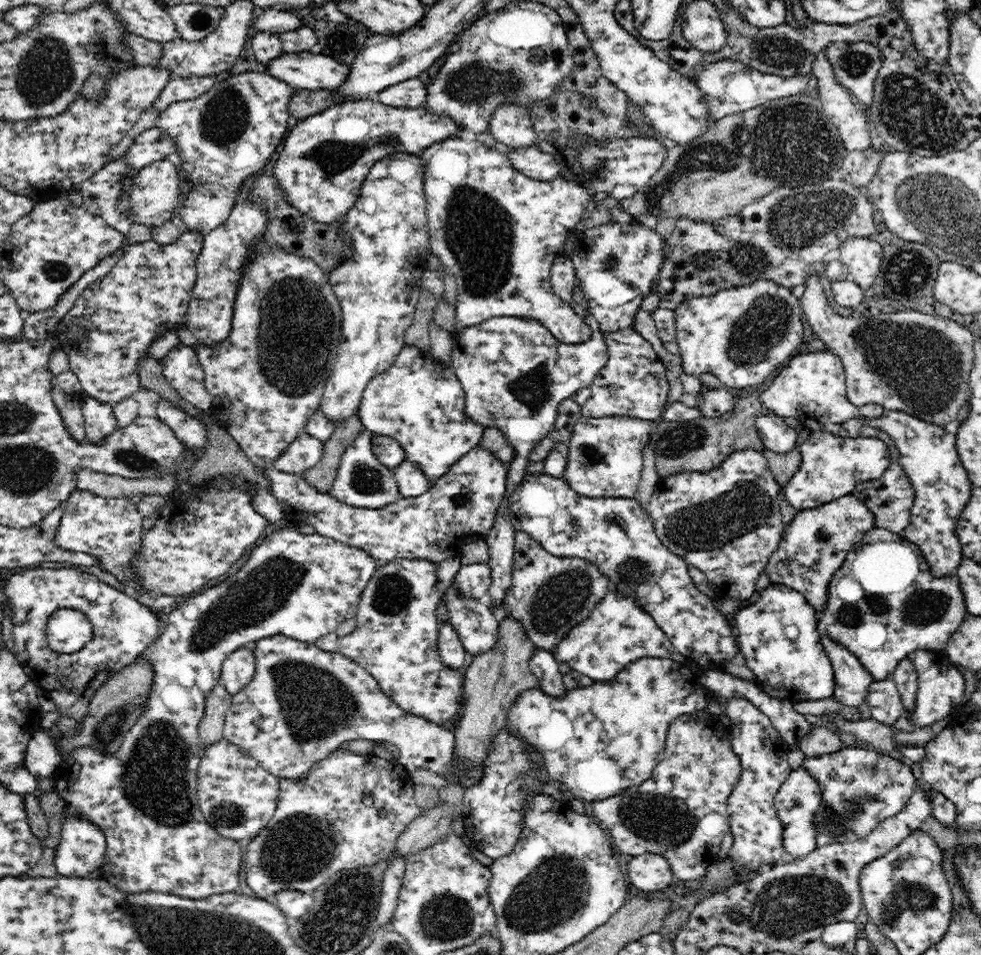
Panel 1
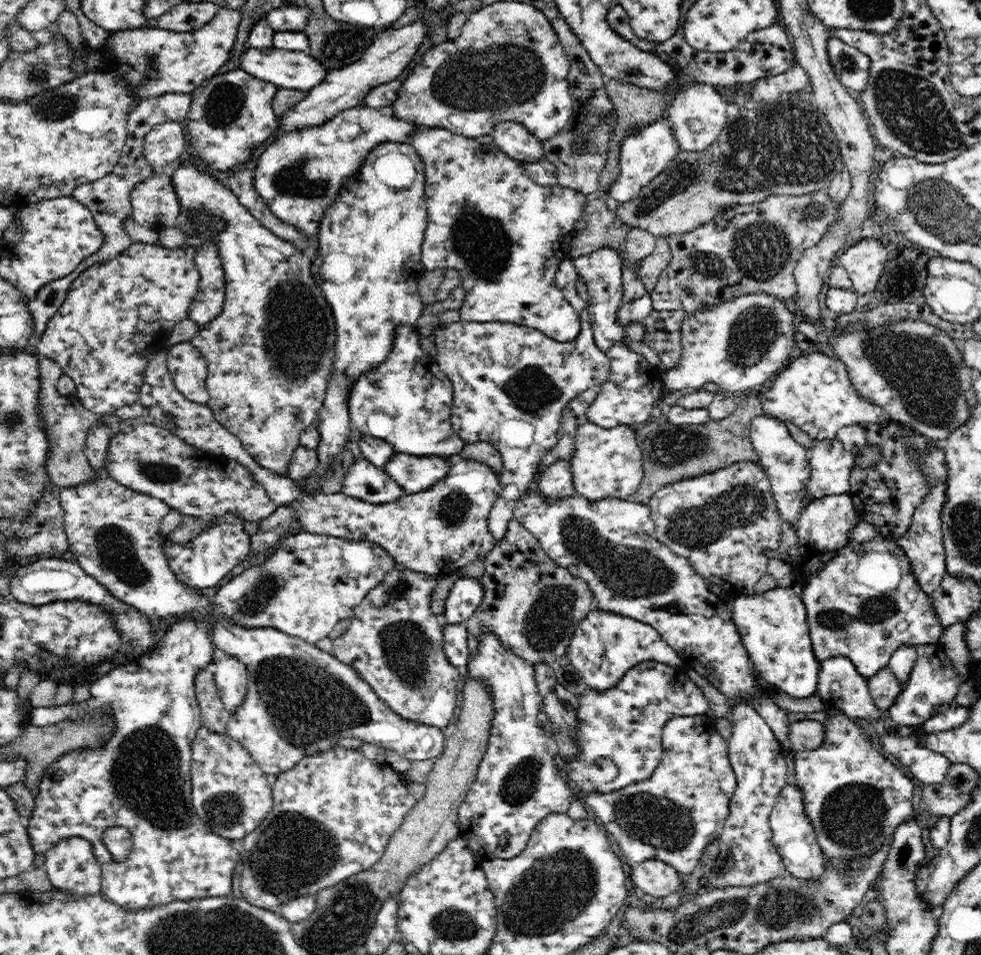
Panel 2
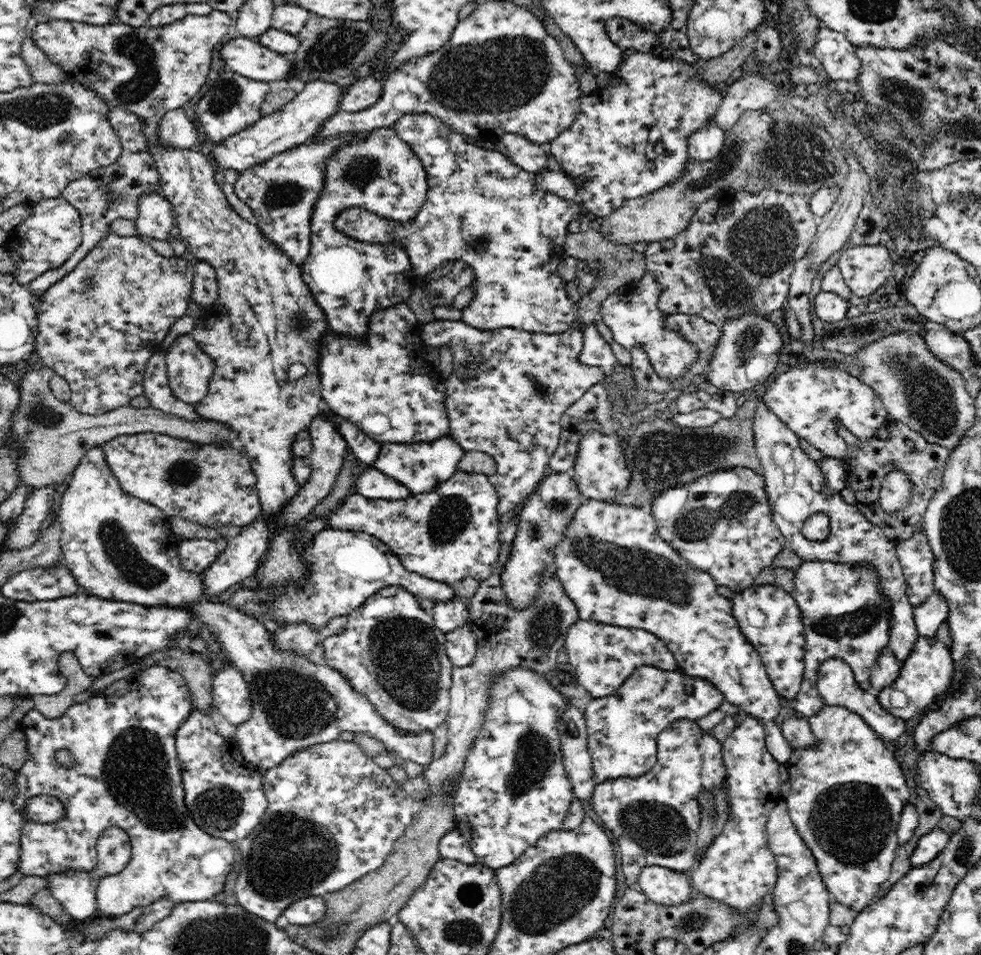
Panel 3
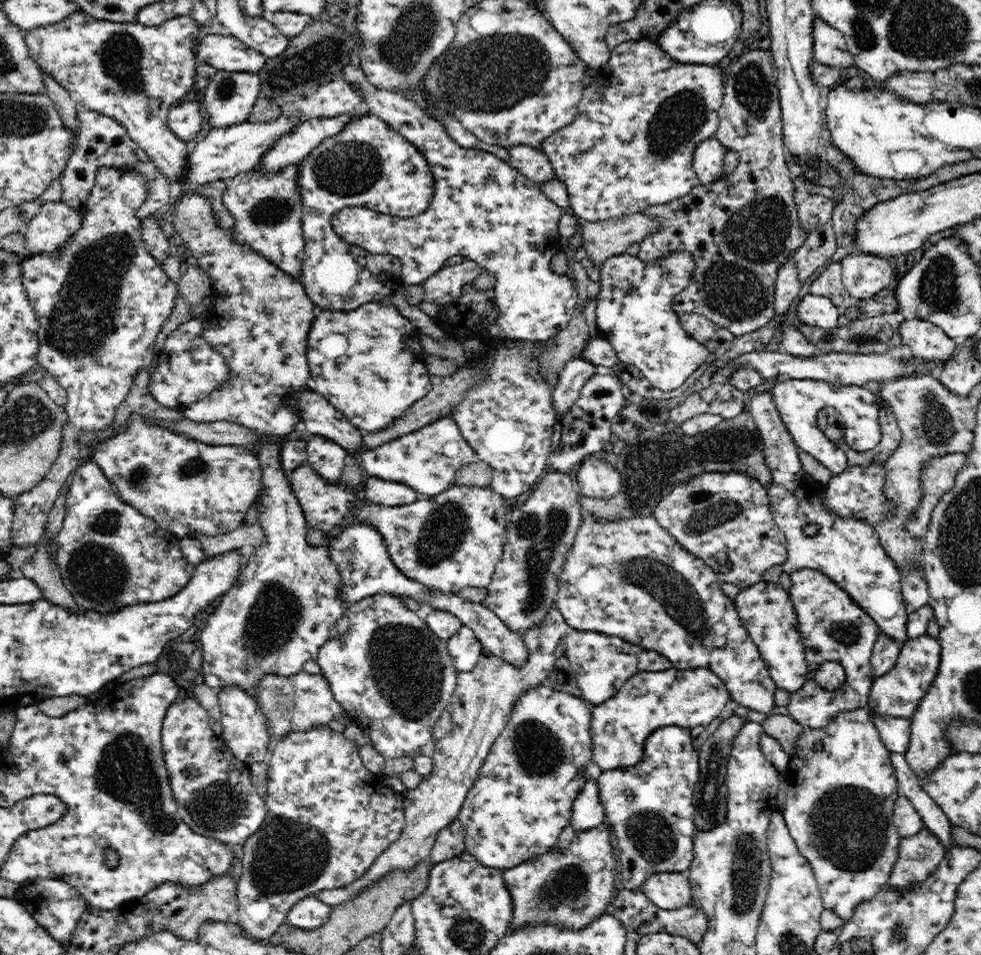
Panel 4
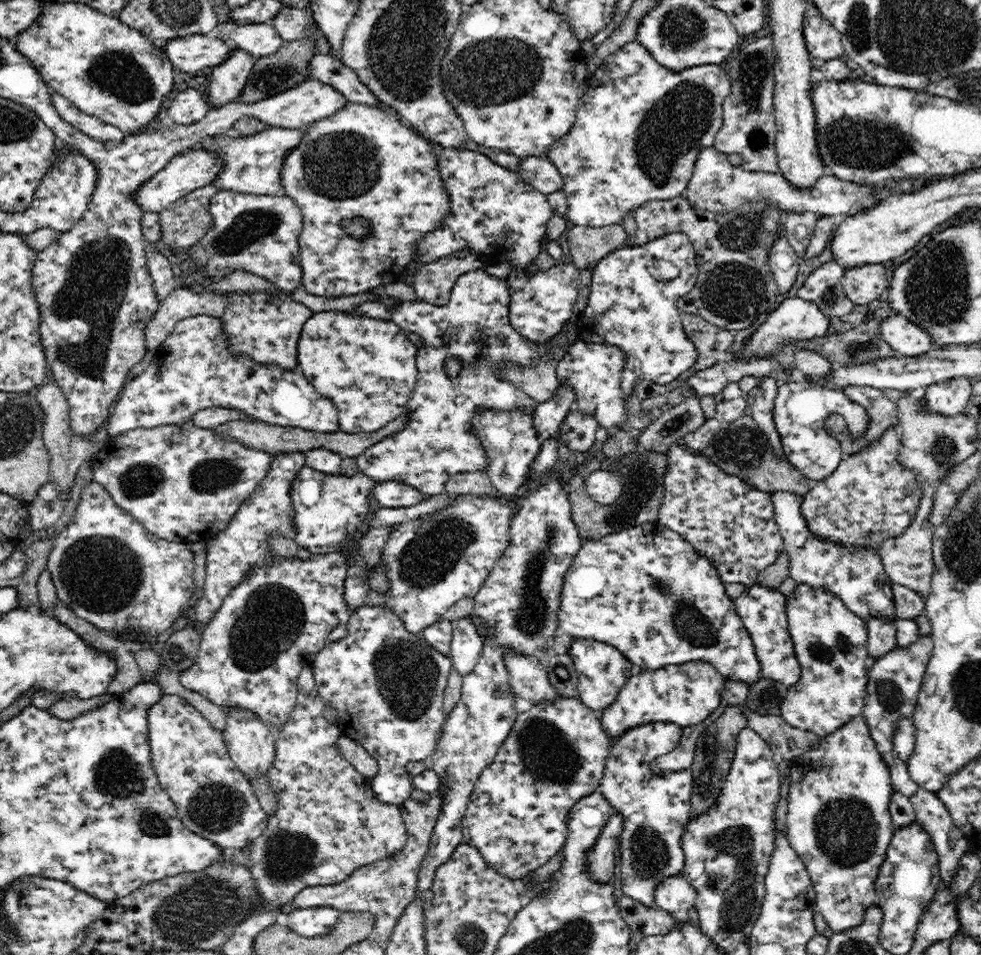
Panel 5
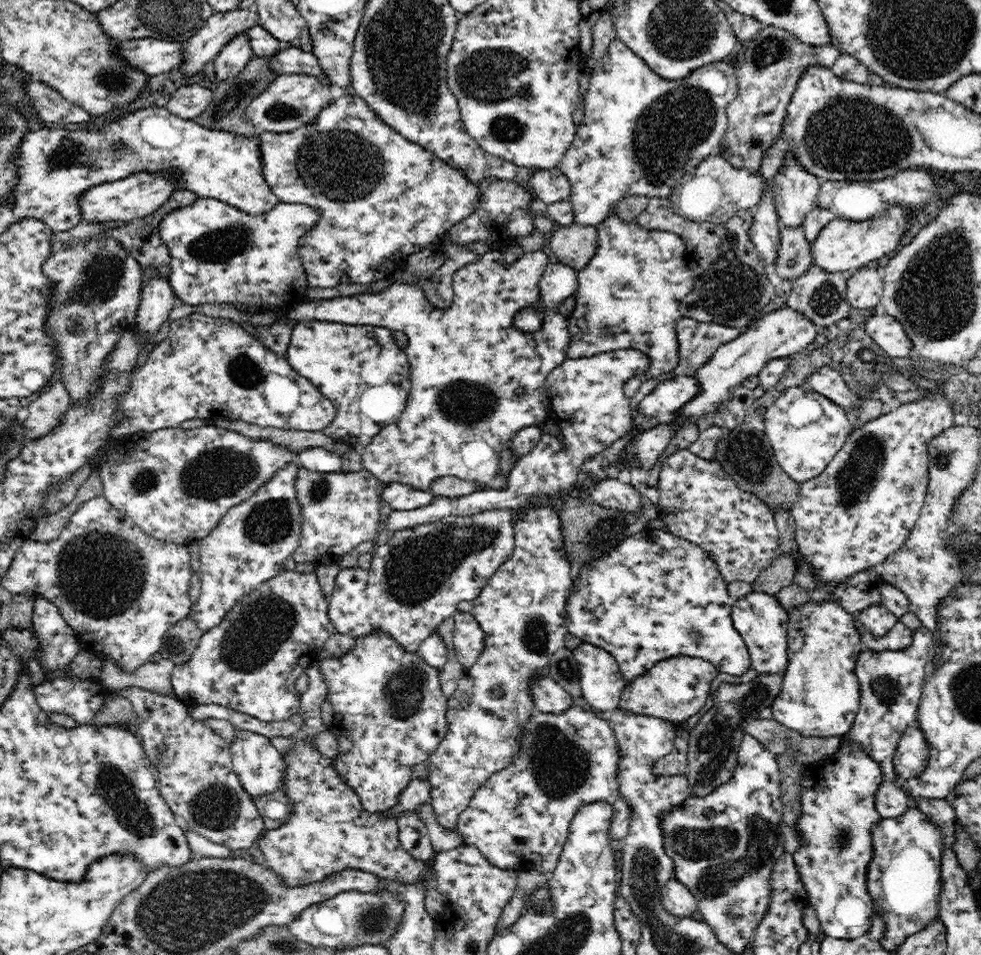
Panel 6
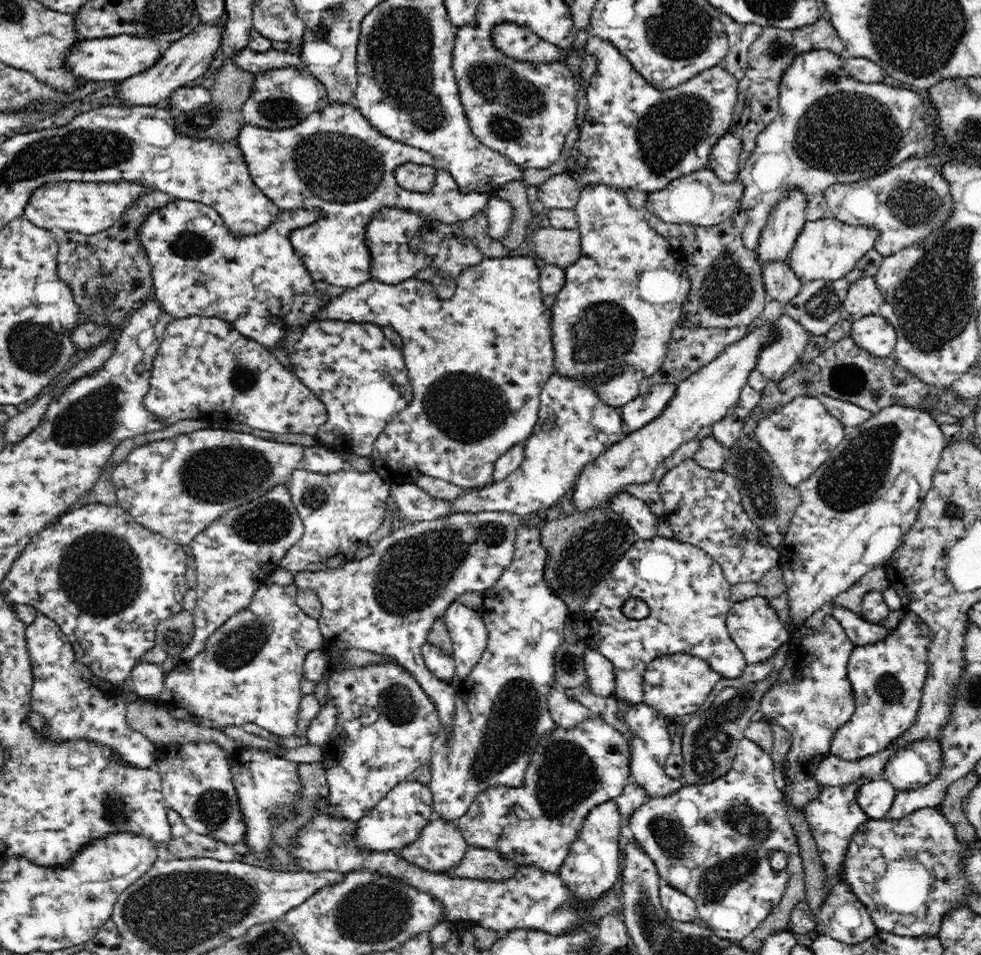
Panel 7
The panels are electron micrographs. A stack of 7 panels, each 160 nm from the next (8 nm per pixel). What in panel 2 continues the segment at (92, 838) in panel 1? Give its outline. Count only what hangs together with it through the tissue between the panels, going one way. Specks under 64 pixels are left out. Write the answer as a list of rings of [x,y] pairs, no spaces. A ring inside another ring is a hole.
[[[69,835],[47,850],[44,869],[53,886],[76,895],[98,894],[102,882],[102,867],[96,860],[94,843],[82,835]]]

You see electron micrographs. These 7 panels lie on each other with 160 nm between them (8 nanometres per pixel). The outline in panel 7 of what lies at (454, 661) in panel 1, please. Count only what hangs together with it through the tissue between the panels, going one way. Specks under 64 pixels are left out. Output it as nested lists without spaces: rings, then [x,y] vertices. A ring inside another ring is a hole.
[[[457,599],[441,619],[453,644],[456,674],[463,681],[485,651],[489,632],[478,610],[465,606]]]

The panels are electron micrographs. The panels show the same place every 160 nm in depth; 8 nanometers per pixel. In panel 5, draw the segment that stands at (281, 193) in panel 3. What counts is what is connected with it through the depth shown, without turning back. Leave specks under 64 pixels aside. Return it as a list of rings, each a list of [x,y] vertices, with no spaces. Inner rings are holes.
[[[222,190],[218,191],[210,201],[210,217],[212,217],[211,229],[206,235],[200,237],[191,247],[186,248],[183,255],[181,255],[184,260],[184,268],[182,274],[186,278],[186,286],[188,286],[187,274],[193,271],[196,266],[203,266],[203,272],[205,276],[213,278],[213,280],[220,280],[228,274],[232,274],[236,268],[242,267],[244,272],[249,272],[250,274],[256,274],[262,277],[264,280],[269,280],[270,282],[276,283],[276,286],[280,286],[283,290],[294,290],[302,284],[303,272],[300,266],[300,255],[299,255],[299,236],[303,229],[303,215],[301,214],[299,206],[290,198],[288,195],[270,195],[270,194],[255,194],[250,191],[234,191],[234,190]]]

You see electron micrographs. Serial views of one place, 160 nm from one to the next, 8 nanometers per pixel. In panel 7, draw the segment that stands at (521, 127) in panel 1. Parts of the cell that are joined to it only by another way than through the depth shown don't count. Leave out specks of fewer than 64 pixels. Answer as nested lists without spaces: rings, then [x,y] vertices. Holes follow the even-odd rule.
[[[568,172],[553,175],[538,187],[538,198],[548,209],[574,210],[581,190]]]

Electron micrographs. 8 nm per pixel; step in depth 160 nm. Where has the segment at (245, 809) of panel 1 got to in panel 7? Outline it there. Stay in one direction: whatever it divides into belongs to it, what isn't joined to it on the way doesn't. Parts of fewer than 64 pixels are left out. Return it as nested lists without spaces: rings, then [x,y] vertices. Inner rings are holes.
[[[170,742],[154,748],[153,766],[162,779],[162,794],[168,808],[175,810],[196,834],[226,845],[246,837],[246,817],[235,791],[230,758],[215,742]]]

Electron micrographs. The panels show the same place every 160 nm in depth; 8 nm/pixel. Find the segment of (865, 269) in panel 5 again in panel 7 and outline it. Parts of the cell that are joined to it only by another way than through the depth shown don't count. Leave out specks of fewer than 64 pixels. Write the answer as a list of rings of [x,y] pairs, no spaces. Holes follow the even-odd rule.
[[[862,276],[852,282],[848,289],[846,299],[843,301],[843,311],[849,312],[853,317],[878,314],[884,299],[874,276]]]

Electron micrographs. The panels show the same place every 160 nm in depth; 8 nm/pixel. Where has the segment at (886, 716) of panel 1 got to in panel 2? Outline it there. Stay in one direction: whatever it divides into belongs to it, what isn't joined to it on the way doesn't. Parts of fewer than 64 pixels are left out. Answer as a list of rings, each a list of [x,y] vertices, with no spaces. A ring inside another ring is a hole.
[[[890,667],[880,669],[874,677],[870,677],[867,681],[874,705],[880,709],[880,712],[884,713],[890,710],[895,699],[900,696],[900,692],[904,689]]]

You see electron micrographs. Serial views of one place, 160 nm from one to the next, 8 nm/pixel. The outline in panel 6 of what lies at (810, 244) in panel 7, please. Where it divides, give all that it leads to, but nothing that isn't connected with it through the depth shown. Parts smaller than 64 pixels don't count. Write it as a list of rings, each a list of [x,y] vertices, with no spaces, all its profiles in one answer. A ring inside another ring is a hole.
[[[894,203],[877,216],[864,222],[852,222],[847,219],[831,220],[811,242],[813,264],[826,272],[856,271],[872,261],[878,261],[884,254],[890,254],[902,234],[908,230],[908,218],[902,204]]]

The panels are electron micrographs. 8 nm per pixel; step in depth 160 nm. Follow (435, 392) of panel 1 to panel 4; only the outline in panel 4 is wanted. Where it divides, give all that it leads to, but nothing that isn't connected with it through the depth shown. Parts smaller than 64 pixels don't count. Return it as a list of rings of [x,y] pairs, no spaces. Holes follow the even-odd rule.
[[[379,302],[362,305],[351,312],[318,310],[307,340],[307,365],[311,370],[313,392],[328,399],[360,432],[378,432],[394,426],[431,389],[431,375],[423,361],[427,354],[420,345],[421,335],[395,306],[382,306]]]

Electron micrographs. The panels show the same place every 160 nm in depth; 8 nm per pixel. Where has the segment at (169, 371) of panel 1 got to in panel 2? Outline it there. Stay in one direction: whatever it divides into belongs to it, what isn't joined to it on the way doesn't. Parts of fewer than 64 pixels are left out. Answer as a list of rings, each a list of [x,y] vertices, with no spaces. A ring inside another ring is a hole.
[[[191,341],[171,345],[165,351],[174,386],[189,401],[206,405],[209,401],[205,385],[208,363],[200,351]]]

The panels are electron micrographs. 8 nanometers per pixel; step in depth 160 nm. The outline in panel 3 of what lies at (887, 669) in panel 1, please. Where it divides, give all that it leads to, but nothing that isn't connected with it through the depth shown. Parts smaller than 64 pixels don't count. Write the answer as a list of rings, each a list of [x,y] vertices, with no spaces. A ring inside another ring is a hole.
[[[804,561],[794,571],[792,595],[805,628],[805,673],[800,693],[788,703],[800,717],[809,719],[824,705],[817,690],[817,672],[820,663],[827,659],[847,662],[859,686],[872,691],[871,669],[889,642],[891,604],[879,589],[877,572],[871,566],[853,568],[851,564]]]

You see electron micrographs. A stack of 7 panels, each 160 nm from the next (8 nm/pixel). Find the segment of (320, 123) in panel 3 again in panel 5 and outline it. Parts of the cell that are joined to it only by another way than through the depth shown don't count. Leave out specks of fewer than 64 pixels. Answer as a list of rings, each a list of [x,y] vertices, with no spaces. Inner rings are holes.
[[[194,147],[192,150],[174,156],[159,173],[146,182],[136,192],[136,201],[143,206],[144,212],[160,213],[176,199],[182,198],[200,187],[210,185],[222,174],[224,168],[226,168],[226,161],[220,157],[220,153],[216,153],[214,149],[208,149],[208,147]]]

